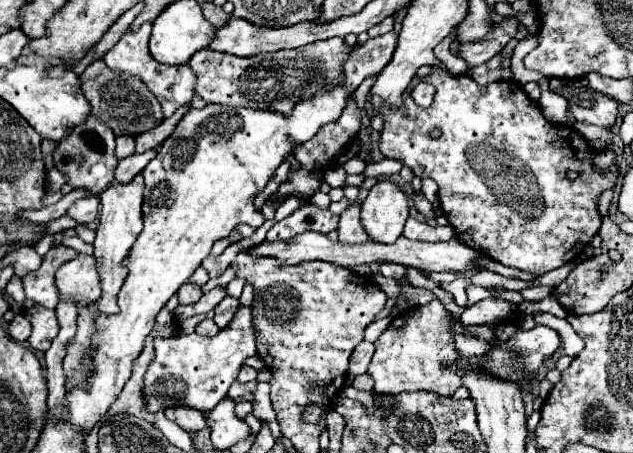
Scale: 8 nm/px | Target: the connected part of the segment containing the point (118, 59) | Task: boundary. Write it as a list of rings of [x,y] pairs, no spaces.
[[[144,23],[138,31],[126,29],[124,35],[122,35],[122,39],[112,49],[108,49],[102,59],[116,73],[128,73],[128,75],[140,77],[148,85],[148,89],[156,95],[156,99],[160,101],[164,117],[170,117],[178,107],[182,107],[182,105],[186,105],[186,103],[192,101],[194,87],[196,87],[196,75],[188,67],[188,63],[186,65],[162,65],[162,63],[156,61],[150,55],[150,51],[148,51],[150,29],[152,29],[152,23]]]

